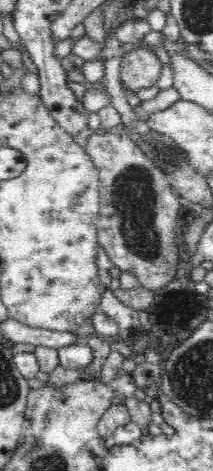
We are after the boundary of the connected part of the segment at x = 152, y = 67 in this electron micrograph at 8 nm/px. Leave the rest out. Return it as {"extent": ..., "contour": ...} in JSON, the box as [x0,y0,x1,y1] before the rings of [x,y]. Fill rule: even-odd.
{"extent":[120,47,163,91],"contour":[[[139,47],[125,53],[121,61],[120,80],[126,91],[147,89],[157,85],[163,68],[160,59],[150,49]]]}

